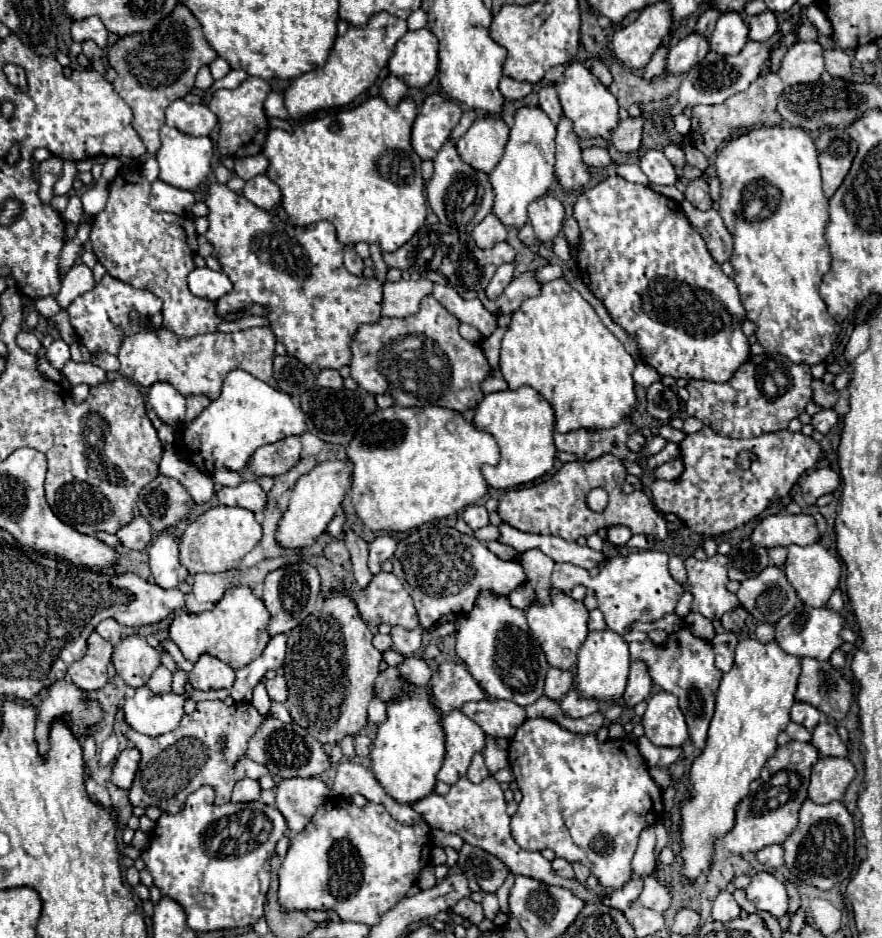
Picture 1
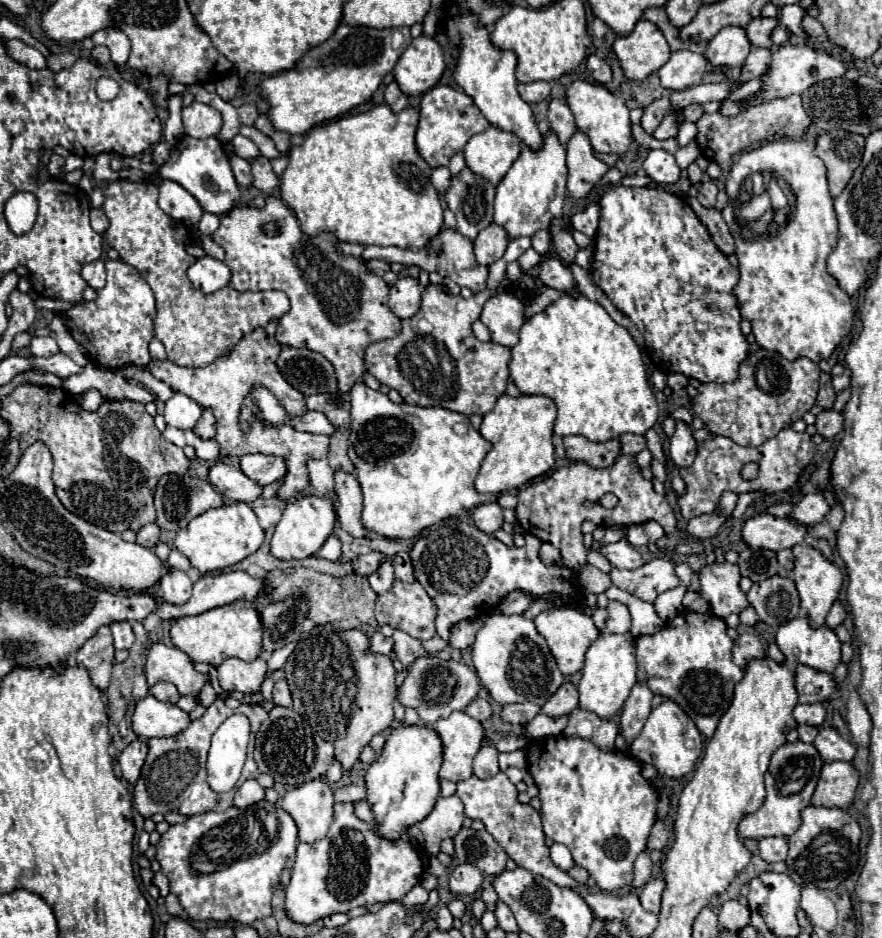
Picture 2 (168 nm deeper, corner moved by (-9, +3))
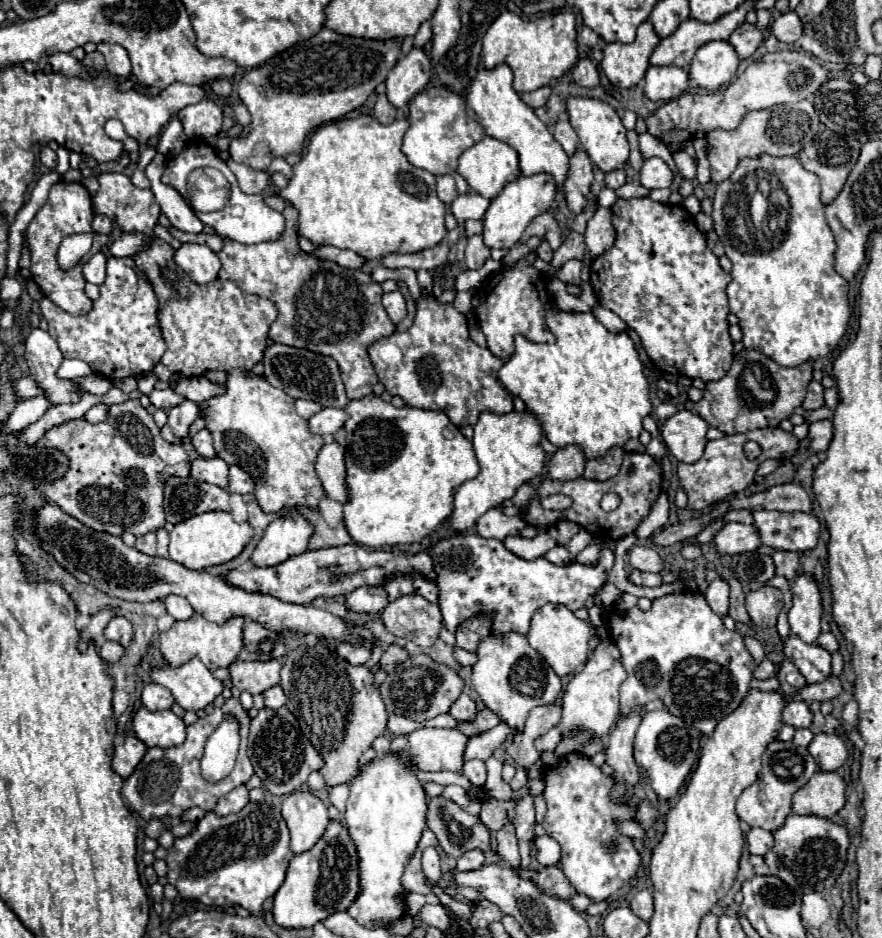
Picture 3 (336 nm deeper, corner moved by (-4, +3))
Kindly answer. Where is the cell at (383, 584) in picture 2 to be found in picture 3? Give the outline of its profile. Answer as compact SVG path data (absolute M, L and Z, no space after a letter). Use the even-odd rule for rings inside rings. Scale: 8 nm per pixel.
M362 586L344 598L344 604L352 612L380 614L388 606L388 594L382 586Z

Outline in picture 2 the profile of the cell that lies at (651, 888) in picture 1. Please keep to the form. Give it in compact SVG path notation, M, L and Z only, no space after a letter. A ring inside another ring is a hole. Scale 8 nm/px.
M659 878L659 880L649 880L649 882L643 886L641 894L639 894L643 908L649 910L649 912L653 912L653 914L659 914L663 890L665 890L665 882L663 882L661 878Z

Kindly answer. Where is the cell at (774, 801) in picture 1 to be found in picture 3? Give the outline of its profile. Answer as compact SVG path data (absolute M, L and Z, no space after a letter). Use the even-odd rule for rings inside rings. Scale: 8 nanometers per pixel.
M770 742L766 752L762 754L762 778L758 776L758 782L748 786L736 802L736 812L740 820L744 820L748 826L760 826L764 830L780 828L790 814L790 800L794 790L802 788L816 770L818 766L808 748L794 746L792 742Z

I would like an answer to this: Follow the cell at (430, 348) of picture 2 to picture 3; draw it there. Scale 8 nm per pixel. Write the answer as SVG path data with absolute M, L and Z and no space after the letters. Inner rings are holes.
M434 296L420 298L412 328L378 340L370 346L368 354L378 380L386 386L390 396L400 396L408 406L440 410L458 428L466 424L474 426L480 412L512 412L512 396L498 382L498 370L504 362L488 348L474 344L468 336L464 314L460 314L452 304L438 302ZM384 344L394 344L398 356L382 358Z

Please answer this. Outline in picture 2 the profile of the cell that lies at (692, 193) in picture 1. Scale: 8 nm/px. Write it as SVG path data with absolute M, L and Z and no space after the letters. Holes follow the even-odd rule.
M707 180L701 184L699 188L699 194L697 194L699 202L705 206L705 208L713 208L715 202L717 202L717 184L713 180Z

